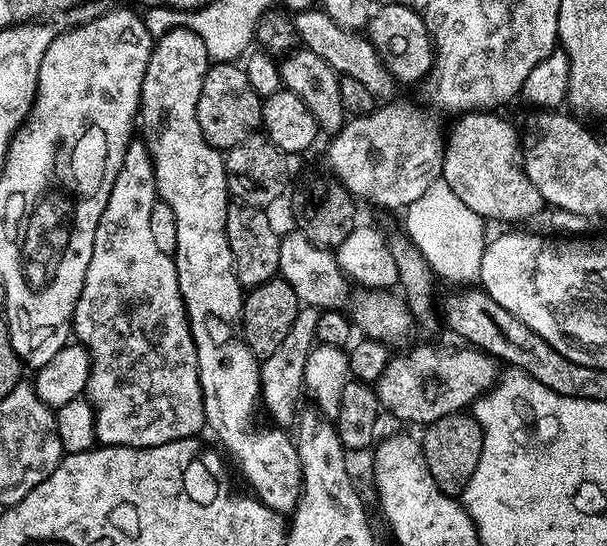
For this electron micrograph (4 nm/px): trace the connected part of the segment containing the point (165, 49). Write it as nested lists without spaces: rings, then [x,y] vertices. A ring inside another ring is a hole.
[[[173,28],[171,32],[165,32],[164,35],[157,37],[154,42],[154,48],[150,51],[150,61],[146,67],[144,74],[144,82],[142,83],[142,102],[140,105],[140,136],[144,141],[147,150],[150,152],[150,157],[154,163],[154,181],[158,187],[158,200],[161,203],[172,206],[172,214],[176,214],[176,250],[173,252],[174,265],[178,271],[178,281],[180,282],[180,294],[182,301],[186,307],[186,317],[190,323],[190,333],[194,339],[196,346],[196,358],[198,359],[198,373],[200,374],[200,390],[204,398],[204,414],[206,415],[206,428],[209,431],[214,431],[214,436],[220,443],[226,447],[225,455],[238,463],[238,468],[242,471],[244,479],[250,483],[249,491],[257,498],[264,506],[268,506],[272,510],[283,514],[293,513],[294,508],[298,505],[298,500],[302,497],[302,467],[300,466],[300,458],[298,451],[294,445],[294,440],[278,426],[269,426],[270,428],[258,428],[258,424],[254,421],[254,411],[259,411],[260,397],[262,395],[262,369],[260,367],[259,357],[252,354],[252,350],[246,344],[246,337],[242,335],[242,301],[244,299],[244,289],[242,283],[236,278],[234,273],[234,263],[232,262],[232,250],[228,246],[228,238],[226,237],[226,219],[228,218],[228,210],[232,203],[229,188],[226,187],[226,162],[223,153],[217,148],[209,145],[204,140],[204,134],[201,133],[200,123],[197,122],[197,102],[200,100],[201,87],[204,85],[204,78],[207,71],[212,65],[208,50],[204,46],[204,42],[200,42],[200,38],[196,38],[196,34],[192,34],[192,30],[187,28]]]

